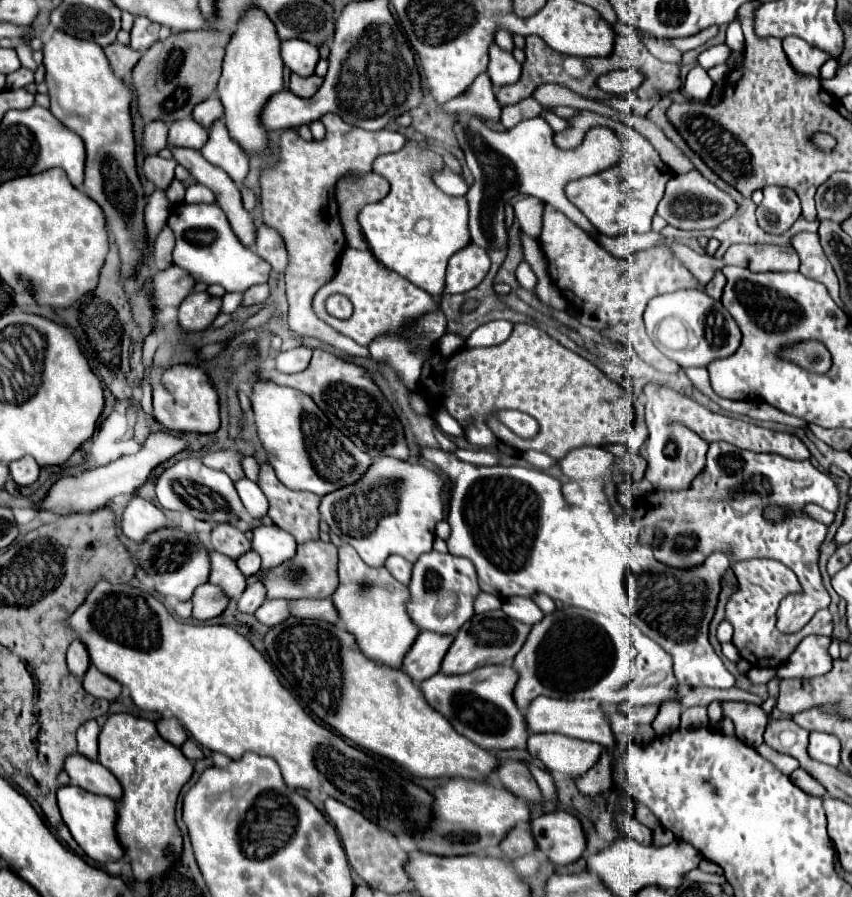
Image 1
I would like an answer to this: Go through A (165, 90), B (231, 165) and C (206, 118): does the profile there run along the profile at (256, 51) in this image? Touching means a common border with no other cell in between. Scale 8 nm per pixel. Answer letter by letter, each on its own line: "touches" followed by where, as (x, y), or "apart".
A: touches (222, 63)
B: touches (234, 140)
C: touches (221, 103)

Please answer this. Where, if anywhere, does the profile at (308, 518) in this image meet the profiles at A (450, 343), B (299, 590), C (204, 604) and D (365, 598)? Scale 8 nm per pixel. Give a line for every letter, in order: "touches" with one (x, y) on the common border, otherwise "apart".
A: apart
B: touches (308, 541)
C: apart
D: apart

